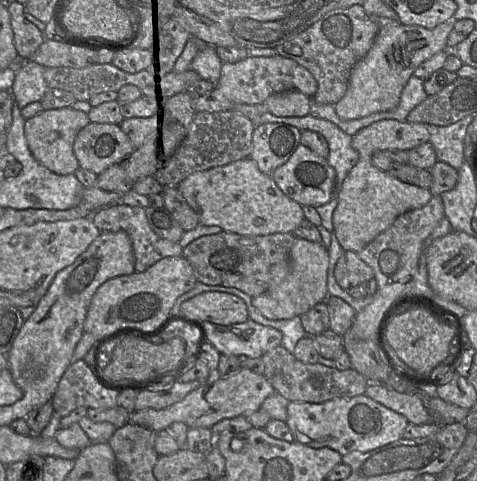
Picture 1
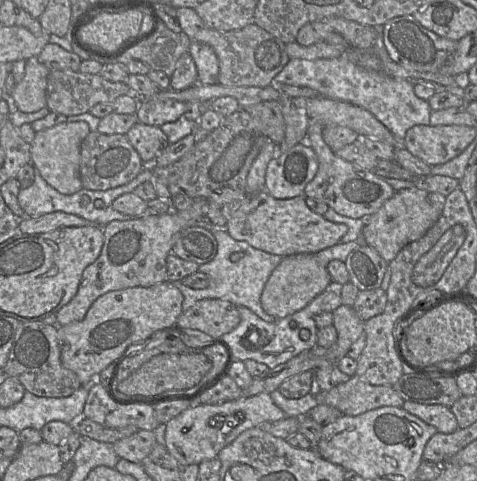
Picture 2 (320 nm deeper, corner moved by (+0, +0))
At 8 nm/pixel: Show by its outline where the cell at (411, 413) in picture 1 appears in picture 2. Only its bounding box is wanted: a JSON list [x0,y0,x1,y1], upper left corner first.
[401,401,459,434]

